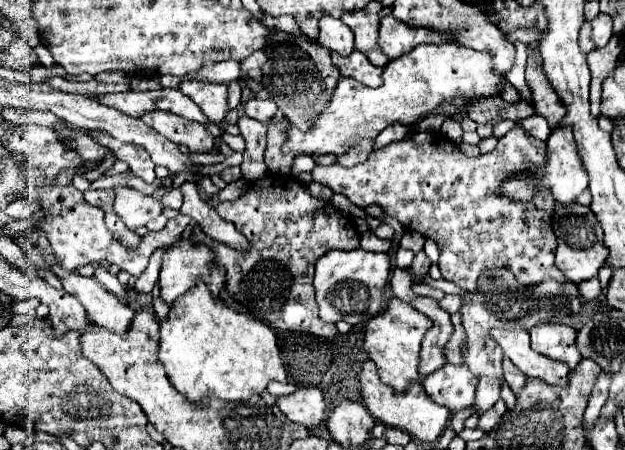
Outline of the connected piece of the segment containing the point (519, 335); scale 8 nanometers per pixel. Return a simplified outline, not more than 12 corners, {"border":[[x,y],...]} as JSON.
{"border":[[527,330],[491,332],[529,378],[567,388],[569,366],[535,352]]}

